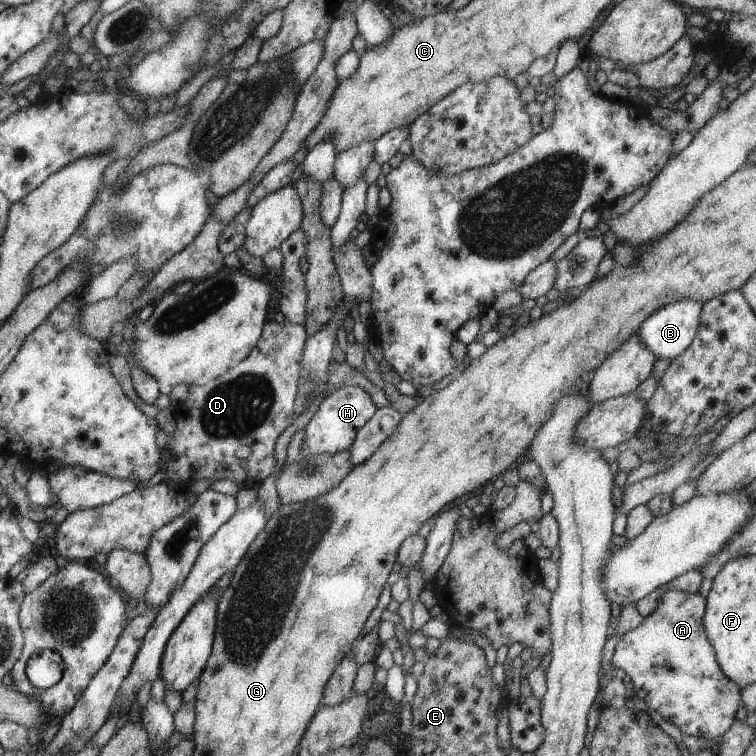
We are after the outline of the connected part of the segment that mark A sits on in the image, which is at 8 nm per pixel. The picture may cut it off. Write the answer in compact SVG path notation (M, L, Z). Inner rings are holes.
M666 590L656 610L638 628L618 638L613 666L630 676L636 696L676 725L682 736L718 741L736 721L742 689L726 676L716 661L704 629L705 611L706 599L699 592L685 594L680 590Z

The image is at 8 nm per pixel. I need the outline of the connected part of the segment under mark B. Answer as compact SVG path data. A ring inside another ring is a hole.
M679 299L670 302L655 312L637 331L641 341L649 348L657 359L670 360L681 357L681 354L692 345L701 326L703 303L696 299Z

